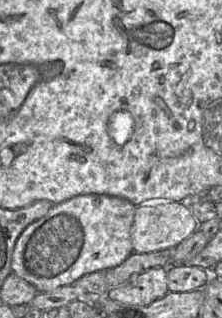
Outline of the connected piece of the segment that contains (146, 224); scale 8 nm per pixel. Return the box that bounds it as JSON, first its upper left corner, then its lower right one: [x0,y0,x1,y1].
[131,201,199,253]

